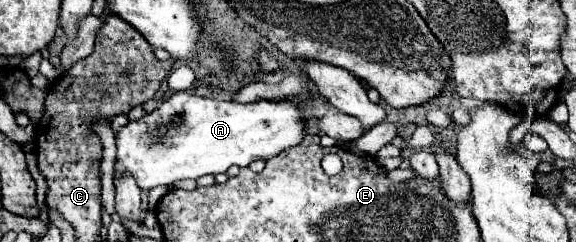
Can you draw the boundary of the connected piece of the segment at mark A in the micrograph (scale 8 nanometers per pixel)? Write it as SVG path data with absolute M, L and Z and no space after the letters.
M187 92L173 94L167 102L163 102L155 112L145 114L143 118L129 122L121 130L117 130L117 158L115 158L115 176L131 174L137 180L141 190L151 190L155 186L171 186L177 180L197 180L205 174L221 174L227 172L229 166L249 166L253 160L269 160L279 156L283 150L295 146L305 138L307 118L299 110L297 100L259 100L253 104L239 102L223 102L213 98L201 98Z

